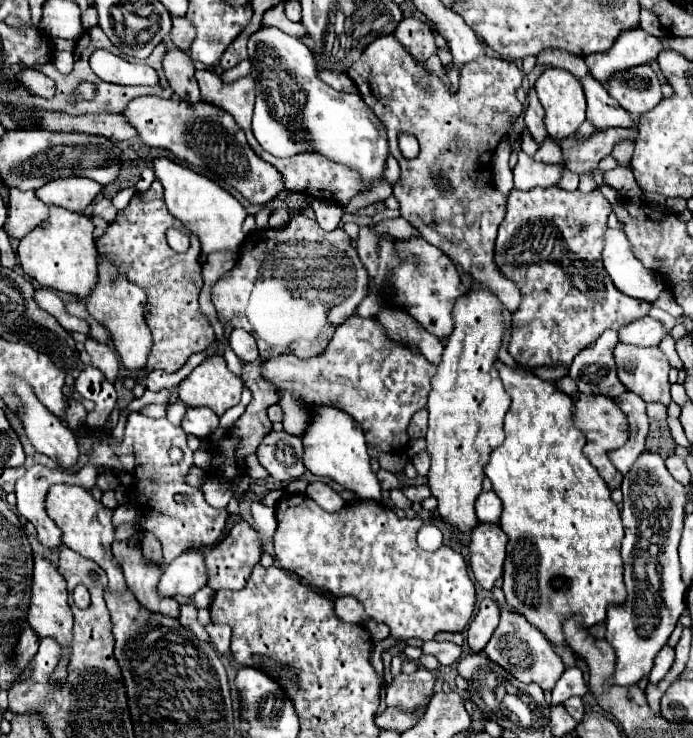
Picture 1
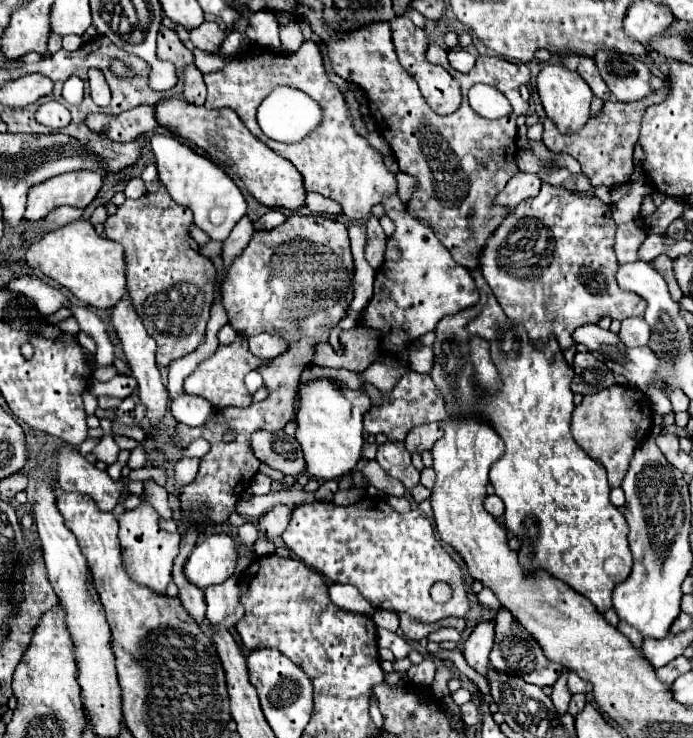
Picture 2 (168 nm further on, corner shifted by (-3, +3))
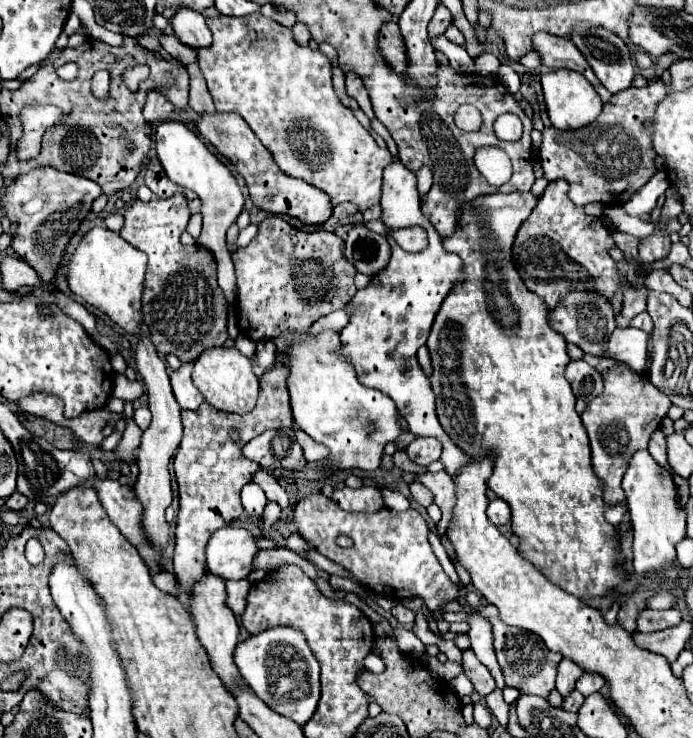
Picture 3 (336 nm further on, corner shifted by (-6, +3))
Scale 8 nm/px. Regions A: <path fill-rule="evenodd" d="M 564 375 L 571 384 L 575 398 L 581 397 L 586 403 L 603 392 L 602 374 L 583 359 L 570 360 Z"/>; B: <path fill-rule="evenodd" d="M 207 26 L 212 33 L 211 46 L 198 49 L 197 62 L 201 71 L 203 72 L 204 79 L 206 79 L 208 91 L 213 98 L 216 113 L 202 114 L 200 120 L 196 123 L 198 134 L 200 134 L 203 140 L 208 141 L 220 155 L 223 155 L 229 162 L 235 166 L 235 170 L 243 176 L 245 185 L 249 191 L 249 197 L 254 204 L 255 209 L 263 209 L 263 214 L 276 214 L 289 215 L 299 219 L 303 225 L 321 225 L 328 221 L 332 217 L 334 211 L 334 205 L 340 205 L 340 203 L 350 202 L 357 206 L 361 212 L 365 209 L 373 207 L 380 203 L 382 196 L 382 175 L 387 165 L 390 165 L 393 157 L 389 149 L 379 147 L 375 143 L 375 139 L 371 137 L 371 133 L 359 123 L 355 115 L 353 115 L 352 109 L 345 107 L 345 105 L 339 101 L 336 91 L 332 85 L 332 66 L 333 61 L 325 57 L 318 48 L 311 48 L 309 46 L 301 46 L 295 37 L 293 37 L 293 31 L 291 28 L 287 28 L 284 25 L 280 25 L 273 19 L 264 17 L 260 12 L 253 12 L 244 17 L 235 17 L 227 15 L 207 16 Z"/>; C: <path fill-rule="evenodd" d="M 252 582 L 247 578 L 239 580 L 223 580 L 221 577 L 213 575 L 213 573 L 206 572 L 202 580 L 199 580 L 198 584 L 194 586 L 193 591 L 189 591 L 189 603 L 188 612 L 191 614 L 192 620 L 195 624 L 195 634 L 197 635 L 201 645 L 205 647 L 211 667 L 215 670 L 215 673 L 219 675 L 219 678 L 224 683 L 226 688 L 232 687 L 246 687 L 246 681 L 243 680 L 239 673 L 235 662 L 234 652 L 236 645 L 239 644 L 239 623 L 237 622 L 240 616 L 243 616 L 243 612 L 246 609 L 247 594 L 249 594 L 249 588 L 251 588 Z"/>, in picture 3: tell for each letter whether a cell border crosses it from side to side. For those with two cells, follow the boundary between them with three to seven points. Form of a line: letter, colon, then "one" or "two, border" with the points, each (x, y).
A: one
B: two, border (216, 112), (236, 112), (270, 152), (270, 157), (282, 172), (320, 188), (333, 205)
C: two, border (226, 580), (226, 604), (236, 618)

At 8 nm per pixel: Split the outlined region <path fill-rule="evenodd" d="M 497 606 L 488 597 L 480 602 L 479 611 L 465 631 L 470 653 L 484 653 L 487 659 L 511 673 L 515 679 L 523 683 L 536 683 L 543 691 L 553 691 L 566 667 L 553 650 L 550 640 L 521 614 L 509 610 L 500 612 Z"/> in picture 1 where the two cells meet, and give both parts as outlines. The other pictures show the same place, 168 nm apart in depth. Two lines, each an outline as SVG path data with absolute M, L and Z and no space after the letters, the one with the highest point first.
M488 597L480 602L479 611L465 631L470 653L484 653L500 622L500 609L497 606L497 603Z
M515 611L500 612L500 622L487 643L484 654L491 662L511 673L515 679L523 683L536 683L543 691L553 691L553 687L566 670L563 660L553 650L550 640Z

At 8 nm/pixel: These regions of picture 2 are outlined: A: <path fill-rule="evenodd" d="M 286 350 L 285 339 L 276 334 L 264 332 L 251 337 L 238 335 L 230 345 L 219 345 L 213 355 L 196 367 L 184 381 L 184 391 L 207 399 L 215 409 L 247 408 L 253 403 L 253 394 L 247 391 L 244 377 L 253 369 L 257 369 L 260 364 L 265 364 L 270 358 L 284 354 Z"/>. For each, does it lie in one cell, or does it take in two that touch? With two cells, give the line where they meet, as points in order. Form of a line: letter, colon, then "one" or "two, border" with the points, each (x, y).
A: two, border (247, 337), (248, 349), (255, 356), (265, 361)

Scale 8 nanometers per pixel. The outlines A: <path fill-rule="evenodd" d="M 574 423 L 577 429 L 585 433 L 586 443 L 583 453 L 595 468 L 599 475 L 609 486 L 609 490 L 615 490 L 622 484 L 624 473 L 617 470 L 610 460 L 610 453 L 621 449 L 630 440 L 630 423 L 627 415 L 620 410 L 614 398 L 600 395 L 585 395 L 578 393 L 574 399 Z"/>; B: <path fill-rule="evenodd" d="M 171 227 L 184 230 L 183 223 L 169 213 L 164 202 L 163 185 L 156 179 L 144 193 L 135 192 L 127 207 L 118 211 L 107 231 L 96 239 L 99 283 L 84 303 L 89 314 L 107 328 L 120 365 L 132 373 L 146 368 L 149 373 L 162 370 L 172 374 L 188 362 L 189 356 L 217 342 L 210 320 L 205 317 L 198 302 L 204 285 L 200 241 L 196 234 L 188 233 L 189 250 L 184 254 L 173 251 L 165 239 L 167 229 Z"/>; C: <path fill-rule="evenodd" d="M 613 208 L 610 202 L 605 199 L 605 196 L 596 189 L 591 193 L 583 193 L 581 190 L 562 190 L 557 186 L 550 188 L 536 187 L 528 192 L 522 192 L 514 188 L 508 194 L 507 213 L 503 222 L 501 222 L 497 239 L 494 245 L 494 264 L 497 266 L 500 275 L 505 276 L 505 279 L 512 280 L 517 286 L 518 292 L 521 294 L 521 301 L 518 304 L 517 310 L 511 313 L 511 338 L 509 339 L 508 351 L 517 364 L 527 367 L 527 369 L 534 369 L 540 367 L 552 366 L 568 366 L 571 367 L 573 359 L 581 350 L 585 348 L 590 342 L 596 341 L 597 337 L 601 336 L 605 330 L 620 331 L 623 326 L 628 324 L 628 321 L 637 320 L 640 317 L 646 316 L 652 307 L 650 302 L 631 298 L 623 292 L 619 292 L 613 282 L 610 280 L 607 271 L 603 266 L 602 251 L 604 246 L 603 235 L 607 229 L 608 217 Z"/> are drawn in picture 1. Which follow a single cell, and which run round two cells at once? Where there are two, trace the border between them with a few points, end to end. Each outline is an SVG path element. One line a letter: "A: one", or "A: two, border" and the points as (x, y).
A: one
B: two, border (99, 256), (110, 260), (145, 294), (144, 321), (152, 338), (146, 367)
C: one

